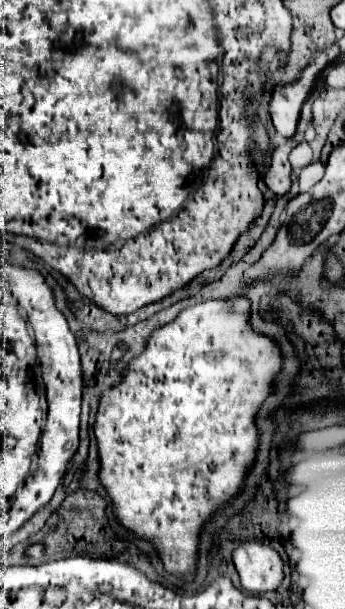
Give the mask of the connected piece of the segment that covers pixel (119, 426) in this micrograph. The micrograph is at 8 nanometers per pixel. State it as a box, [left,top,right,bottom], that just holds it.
[95,296,281,580]

